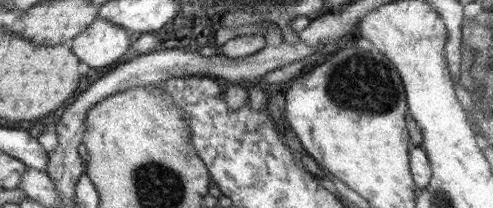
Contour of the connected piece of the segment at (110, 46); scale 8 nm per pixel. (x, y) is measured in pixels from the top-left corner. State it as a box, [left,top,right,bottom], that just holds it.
[69,18,129,69]

